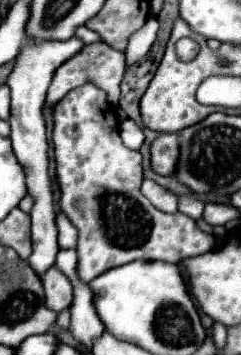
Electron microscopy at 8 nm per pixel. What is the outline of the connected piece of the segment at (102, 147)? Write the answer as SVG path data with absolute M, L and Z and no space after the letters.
M86 83L84 87L76 87L60 99L54 107L54 161L56 161L56 181L60 187L60 211L68 215L68 219L78 229L78 279L88 283L100 273L136 261L164 261L164 263L178 263L186 257L202 255L204 251L214 249L216 237L204 233L196 227L194 219L182 213L162 213L158 211L140 191L144 169L142 169L142 155L140 151L128 149L118 133L120 119L112 105L106 107L106 95L94 83Z

